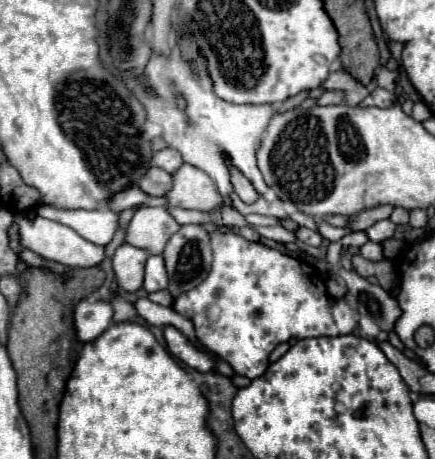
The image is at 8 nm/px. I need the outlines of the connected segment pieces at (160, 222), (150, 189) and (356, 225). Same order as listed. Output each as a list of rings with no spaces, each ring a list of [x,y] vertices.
[[[140,207],[128,225],[126,243],[158,255],[176,231],[178,223],[164,207]]]
[[[152,167],[146,177],[140,181],[140,189],[152,197],[164,197],[172,189],[172,175],[166,173],[164,169]]]
[[[380,205],[380,207],[374,207],[374,209],[366,209],[366,211],[358,213],[356,217],[352,217],[350,229],[354,229],[354,231],[364,231],[364,229],[368,229],[370,225],[374,225],[376,221],[388,219],[390,213],[392,213],[392,209],[394,209],[394,205]]]

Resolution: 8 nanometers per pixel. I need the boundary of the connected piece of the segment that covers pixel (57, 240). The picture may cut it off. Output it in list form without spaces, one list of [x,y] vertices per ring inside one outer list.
[[[24,217],[18,221],[18,225],[20,225],[20,245],[42,255],[44,259],[58,261],[68,267],[94,267],[94,265],[100,265],[104,259],[104,247],[86,241],[74,229],[70,229],[58,221],[50,221],[44,217],[34,217],[34,219]]]

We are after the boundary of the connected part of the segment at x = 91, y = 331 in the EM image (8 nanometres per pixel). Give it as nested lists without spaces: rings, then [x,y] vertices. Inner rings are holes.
[[[82,299],[74,311],[74,325],[80,341],[92,341],[112,323],[112,305],[108,301],[86,301]]]

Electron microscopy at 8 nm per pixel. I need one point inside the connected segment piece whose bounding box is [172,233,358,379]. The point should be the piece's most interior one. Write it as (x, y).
(254, 298)

